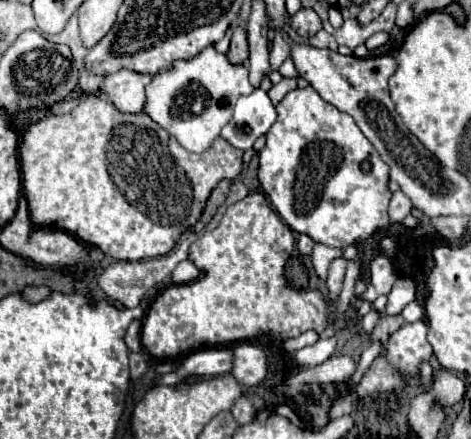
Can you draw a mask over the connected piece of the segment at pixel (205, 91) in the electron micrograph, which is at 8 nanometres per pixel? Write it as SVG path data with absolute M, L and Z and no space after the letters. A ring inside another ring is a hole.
M207 47L197 57L175 61L173 69L153 75L153 81L147 87L145 113L173 135L181 147L201 153L213 145L221 127L229 123L237 99L249 93L253 93L253 87L247 79L247 67L235 65L225 53L217 53L213 47Z

